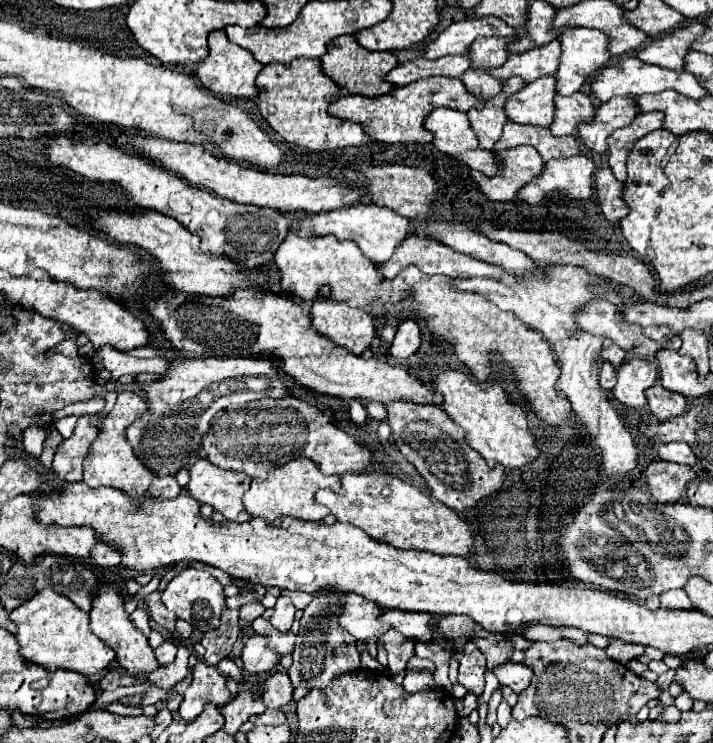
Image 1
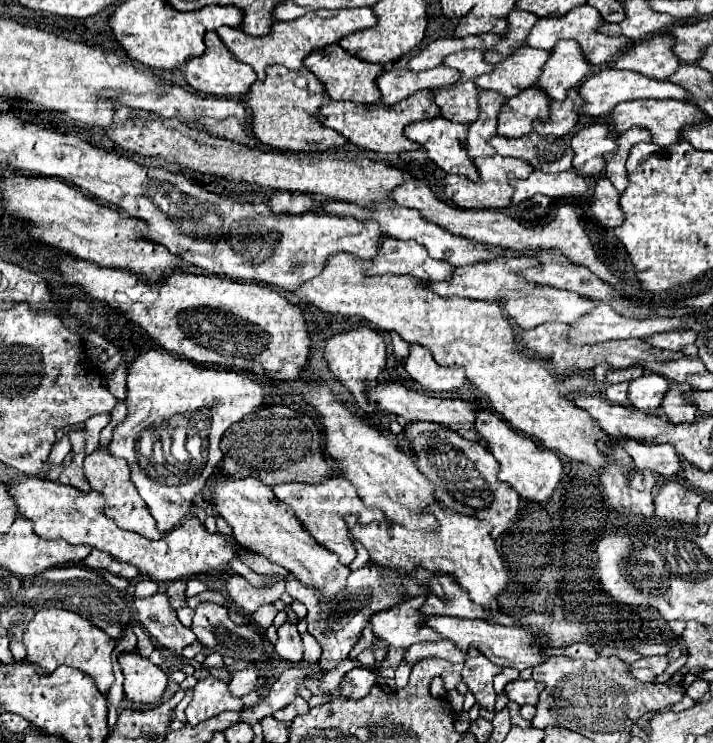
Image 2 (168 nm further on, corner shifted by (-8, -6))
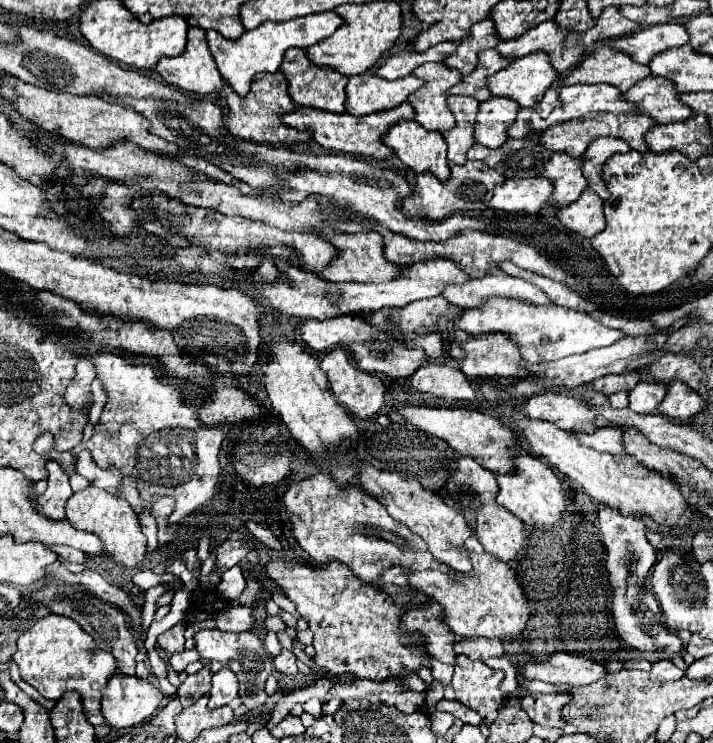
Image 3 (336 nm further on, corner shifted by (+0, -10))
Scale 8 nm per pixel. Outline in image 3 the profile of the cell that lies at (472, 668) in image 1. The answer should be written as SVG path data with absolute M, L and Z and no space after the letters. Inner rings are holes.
M457 656L451 682L455 690L455 700L479 712L483 722L489 726L489 722L497 718L499 706L503 706L503 702L507 700L507 694L499 690L503 676L503 670L491 670L481 660Z

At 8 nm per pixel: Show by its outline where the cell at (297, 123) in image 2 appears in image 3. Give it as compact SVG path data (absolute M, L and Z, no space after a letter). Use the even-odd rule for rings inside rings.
M281 72L255 74L249 94L245 98L239 98L235 92L229 92L227 106L229 106L229 116L225 122L225 130L229 130L237 138L251 140L257 144L273 144L273 146L287 146L293 142L309 140L309 136L305 132L299 132L295 128L287 128L281 122L281 116L291 112L295 106L287 94L287 80Z

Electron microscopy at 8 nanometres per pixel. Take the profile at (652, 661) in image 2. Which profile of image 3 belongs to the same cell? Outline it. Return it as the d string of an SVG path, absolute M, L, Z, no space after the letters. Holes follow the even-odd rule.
M661 660L661 662L655 662L653 664L653 670L651 670L651 678L653 680L677 680L677 678L683 678L685 672L679 670L673 662L669 660Z

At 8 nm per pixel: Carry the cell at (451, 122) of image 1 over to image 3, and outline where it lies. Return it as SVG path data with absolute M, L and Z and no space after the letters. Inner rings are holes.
M399 120L395 122L385 134L383 134L383 144L395 150L397 158L415 174L421 172L431 172L439 180L449 178L449 164L447 164L447 144L439 132L429 132L423 126L419 126L415 120Z

